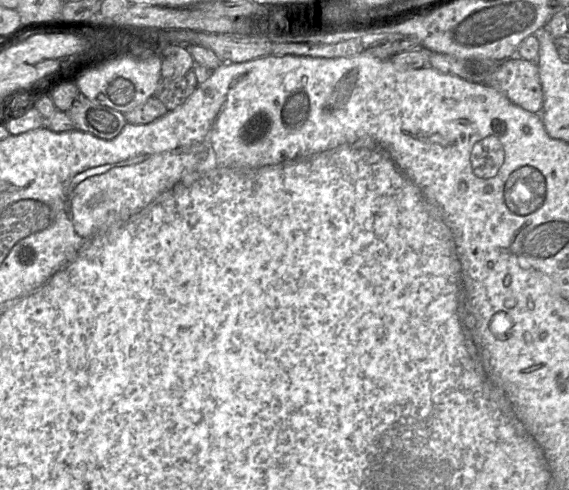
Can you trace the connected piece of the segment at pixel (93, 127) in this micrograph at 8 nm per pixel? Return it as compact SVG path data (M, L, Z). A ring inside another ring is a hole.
M81 93L66 113L74 130L90 133L104 140L114 139L127 124L121 112L94 103Z

